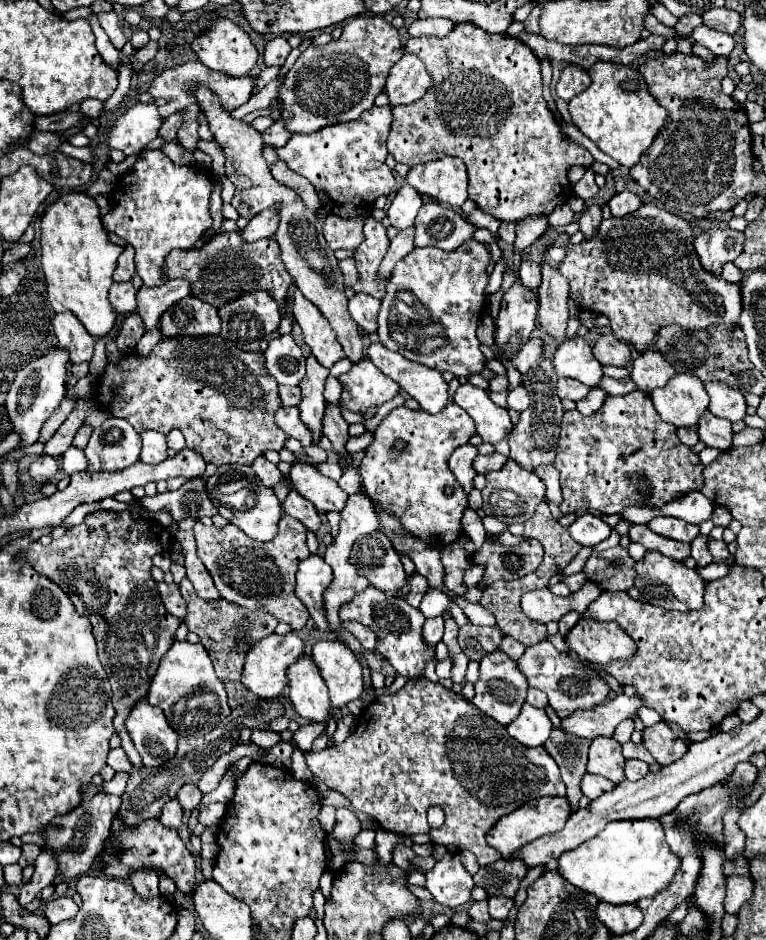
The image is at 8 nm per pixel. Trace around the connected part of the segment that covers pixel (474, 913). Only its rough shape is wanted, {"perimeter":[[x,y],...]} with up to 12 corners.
{"perimeter":[[488,900],[468,908],[472,920],[488,922]]}

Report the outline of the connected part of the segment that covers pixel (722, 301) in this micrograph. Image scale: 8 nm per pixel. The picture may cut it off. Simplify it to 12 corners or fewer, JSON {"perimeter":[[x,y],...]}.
{"perimeter":[[642,204],[568,244],[584,310],[646,350],[666,324],[736,324],[688,220]]}

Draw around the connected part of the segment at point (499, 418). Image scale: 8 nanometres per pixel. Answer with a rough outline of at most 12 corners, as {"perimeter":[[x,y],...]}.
{"perimeter":[[462,384],[452,400],[470,414],[484,442],[510,434],[512,422],[488,392]]}

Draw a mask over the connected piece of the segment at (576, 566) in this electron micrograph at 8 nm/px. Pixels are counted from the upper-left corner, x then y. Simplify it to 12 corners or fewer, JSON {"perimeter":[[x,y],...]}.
{"perimeter":[[583,547],[562,571],[566,576],[582,571],[583,565],[591,556],[593,549]]}

